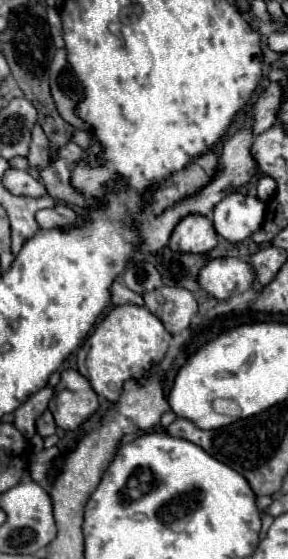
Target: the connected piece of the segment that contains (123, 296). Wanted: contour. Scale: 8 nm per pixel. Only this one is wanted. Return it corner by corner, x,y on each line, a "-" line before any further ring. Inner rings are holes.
114,284
112,286
112,304
120,306
120,304
136,304
136,306
144,306
144,298
140,294
134,294
132,290
128,290
122,284

